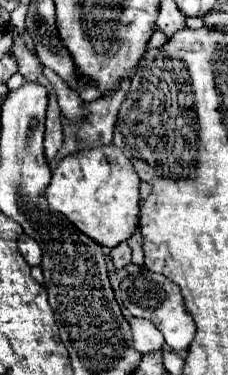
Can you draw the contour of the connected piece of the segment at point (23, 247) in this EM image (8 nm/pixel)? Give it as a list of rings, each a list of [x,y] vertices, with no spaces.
[[[22,234],[18,238],[18,250],[24,256],[24,260],[28,262],[28,266],[40,266],[40,258],[42,258],[40,246],[32,238],[28,238],[26,234]]]

